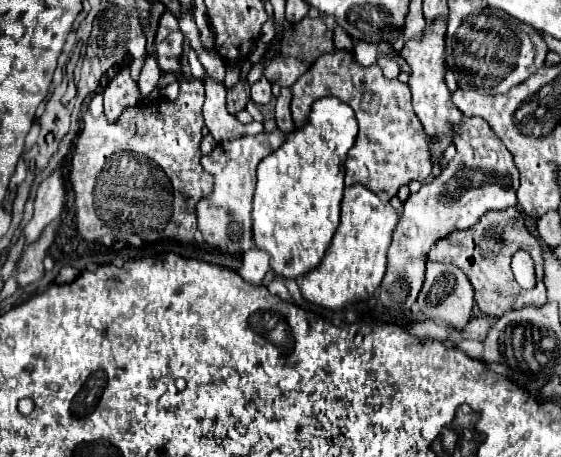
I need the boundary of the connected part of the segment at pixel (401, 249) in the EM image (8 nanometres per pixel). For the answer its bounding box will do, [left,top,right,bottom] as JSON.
[381,118,519,310]

